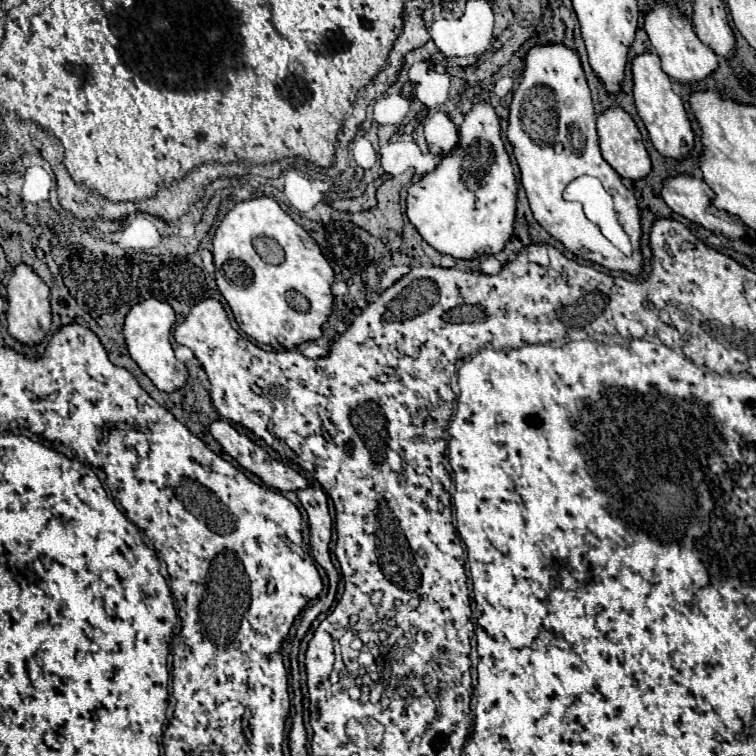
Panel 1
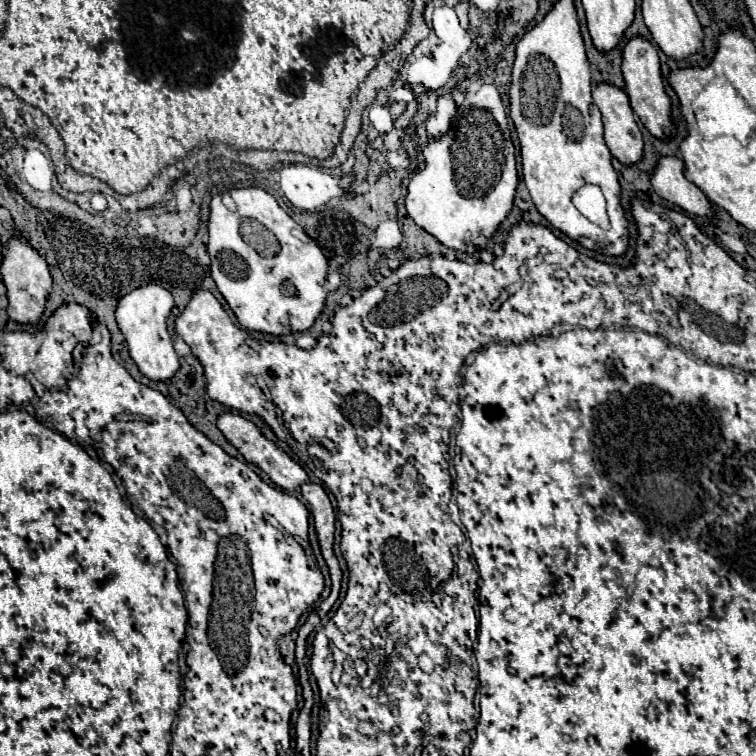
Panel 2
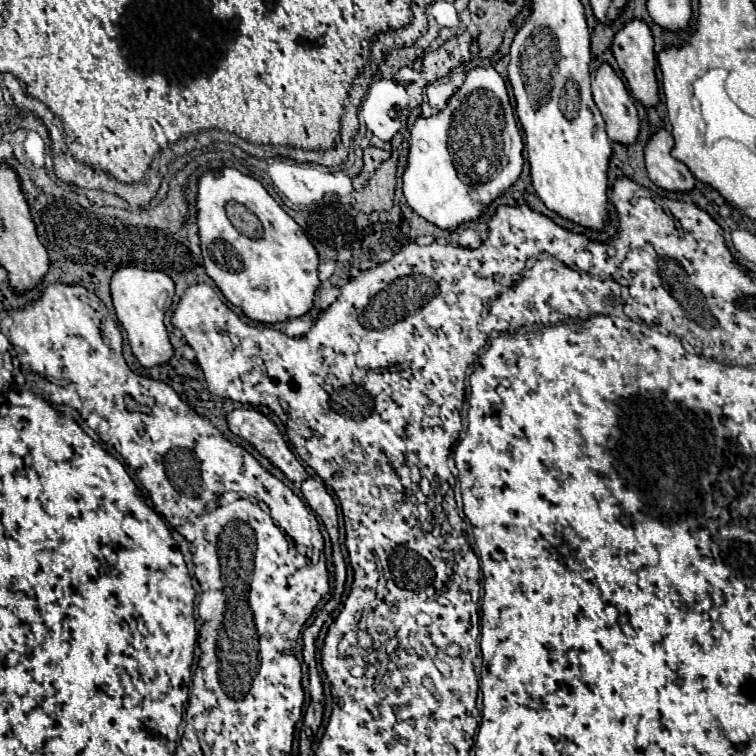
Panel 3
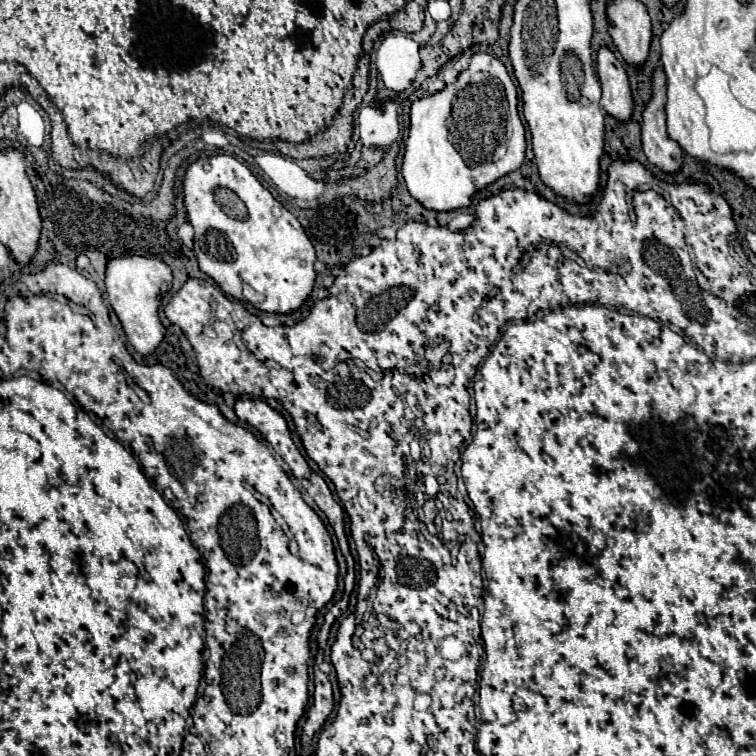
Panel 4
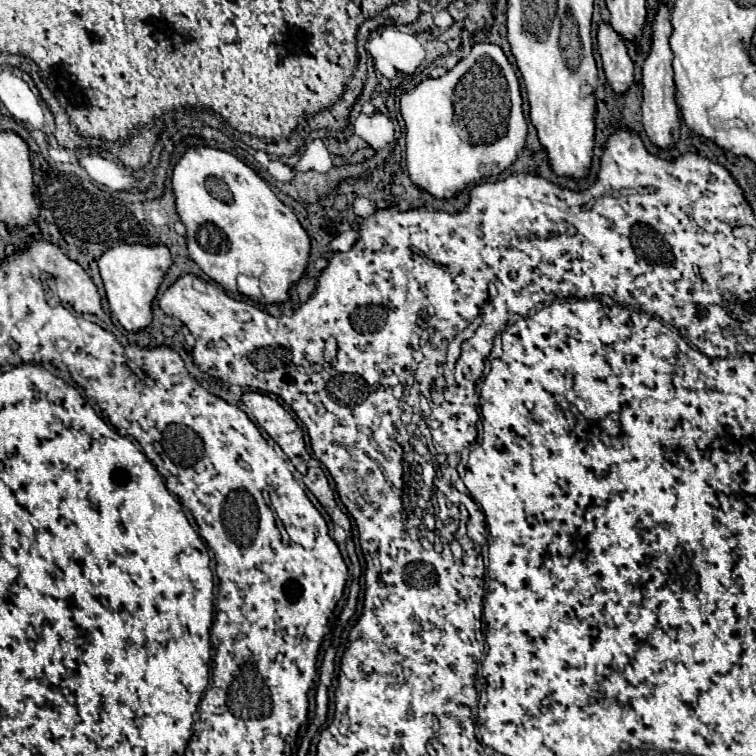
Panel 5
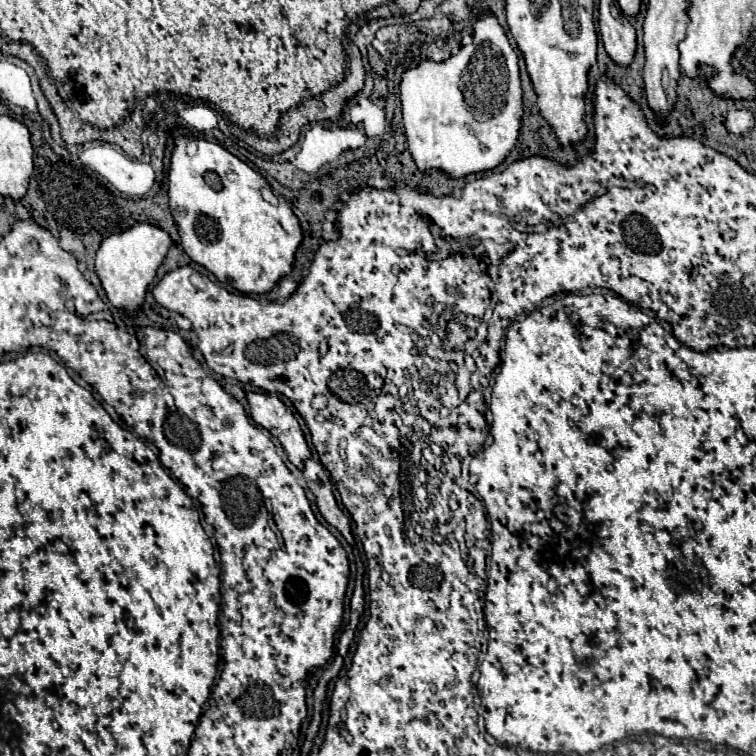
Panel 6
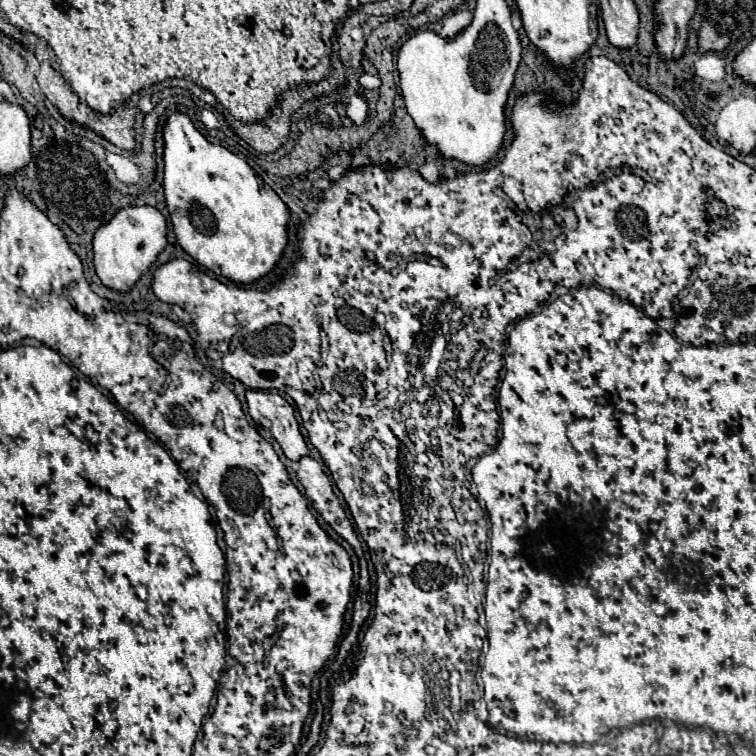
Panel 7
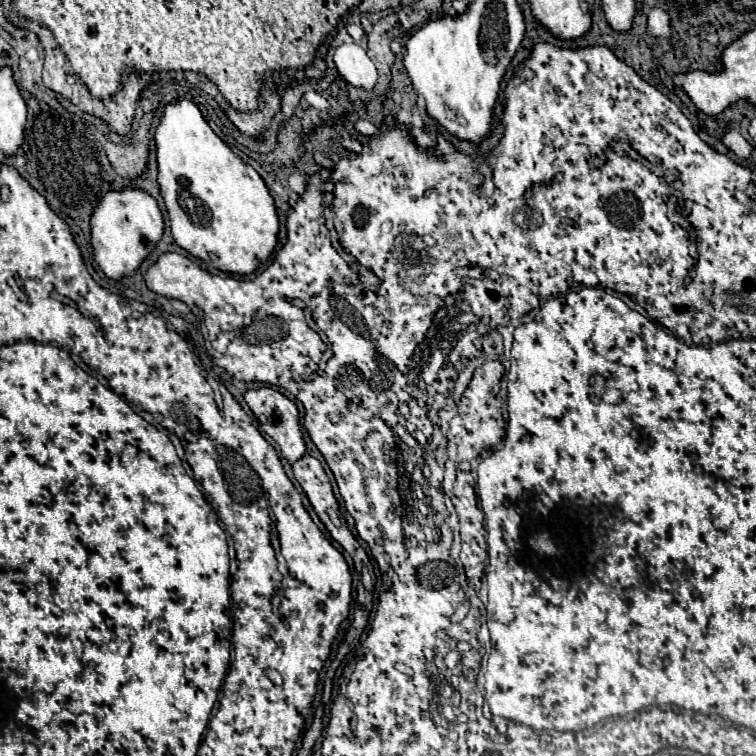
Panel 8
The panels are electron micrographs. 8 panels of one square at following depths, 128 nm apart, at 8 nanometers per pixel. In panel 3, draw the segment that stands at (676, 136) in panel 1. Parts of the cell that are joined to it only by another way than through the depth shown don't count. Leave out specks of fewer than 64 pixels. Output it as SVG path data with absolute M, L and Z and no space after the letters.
M632 20L628 22L614 38L612 42L612 52L614 58L632 90L632 96L636 102L640 102L646 108L652 108L660 102L658 96L658 82L656 82L656 54L654 54L654 40L652 40L652 32L650 28L642 22L642 20Z

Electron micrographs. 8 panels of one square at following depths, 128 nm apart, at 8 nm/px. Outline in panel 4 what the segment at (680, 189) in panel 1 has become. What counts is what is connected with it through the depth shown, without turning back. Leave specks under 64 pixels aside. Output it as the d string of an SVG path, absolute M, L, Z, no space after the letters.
M662 70L654 72L652 80L652 100L646 104L642 114L642 150L650 164L664 170L666 174L678 174L682 168L684 152L666 134L664 116L664 96L666 96L666 76Z

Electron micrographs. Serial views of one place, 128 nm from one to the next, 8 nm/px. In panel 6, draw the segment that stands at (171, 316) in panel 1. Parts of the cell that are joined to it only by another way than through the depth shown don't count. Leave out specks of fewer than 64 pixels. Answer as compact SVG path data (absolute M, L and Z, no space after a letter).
M148 222L136 224L124 230L122 234L112 234L100 244L96 252L96 274L102 282L106 298L114 308L122 310L128 316L134 316L142 310L146 290L152 284L156 270L164 262L170 246L172 246L170 236Z

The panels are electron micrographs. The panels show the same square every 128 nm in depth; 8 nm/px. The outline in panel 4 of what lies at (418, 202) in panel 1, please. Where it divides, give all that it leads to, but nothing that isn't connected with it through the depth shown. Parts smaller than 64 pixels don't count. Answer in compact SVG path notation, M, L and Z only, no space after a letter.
M484 52L472 56L466 72L458 76L452 86L442 92L420 98L410 110L410 136L406 140L406 152L402 162L402 176L412 198L416 198L424 208L434 212L450 212L468 208L472 196L494 180L518 170L524 164L524 126L518 116L518 96L512 78L508 76L504 64Z

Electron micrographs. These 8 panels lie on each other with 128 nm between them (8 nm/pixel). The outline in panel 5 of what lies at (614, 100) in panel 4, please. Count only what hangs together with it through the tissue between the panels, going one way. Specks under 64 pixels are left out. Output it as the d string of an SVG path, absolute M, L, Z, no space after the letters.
M608 22L600 24L596 38L606 82L614 94L624 94L634 82L634 64L626 52L626 42Z

